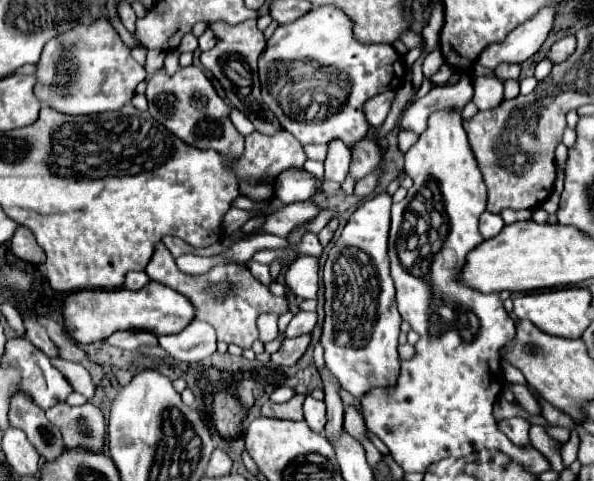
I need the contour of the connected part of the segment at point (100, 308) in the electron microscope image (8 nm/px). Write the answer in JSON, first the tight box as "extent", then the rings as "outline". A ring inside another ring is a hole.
{"extent":[63,283,195,343],"outline":[[[147,283],[141,291],[107,289],[107,291],[75,291],[63,299],[63,325],[75,343],[97,343],[111,337],[115,331],[149,331],[153,335],[171,335],[183,331],[195,317],[195,309],[187,297],[161,285]]]}

